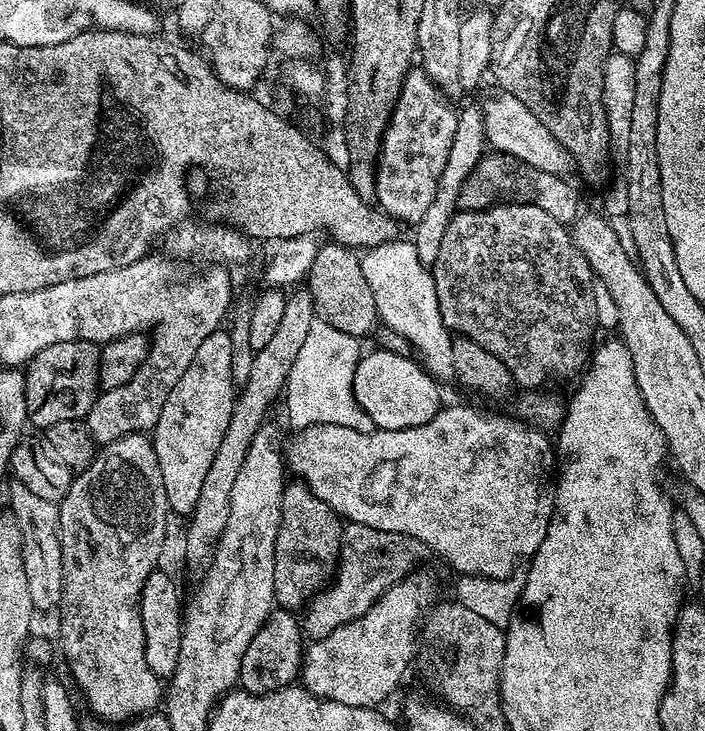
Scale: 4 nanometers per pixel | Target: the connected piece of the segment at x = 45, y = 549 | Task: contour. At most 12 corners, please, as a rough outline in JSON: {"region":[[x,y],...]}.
{"region":[[13,479],[12,516],[37,613],[60,608],[60,506]]}

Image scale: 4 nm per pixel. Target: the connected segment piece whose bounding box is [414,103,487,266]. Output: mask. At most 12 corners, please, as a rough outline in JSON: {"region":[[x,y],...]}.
{"region":[[483,107],[457,115],[434,202],[414,226],[435,265],[458,211],[460,188],[485,156]]}

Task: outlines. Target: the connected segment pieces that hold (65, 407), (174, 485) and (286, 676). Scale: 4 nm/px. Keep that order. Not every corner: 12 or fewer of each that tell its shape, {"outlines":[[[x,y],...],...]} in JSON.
{"outlines":[[[54,342],[24,372],[31,427],[83,421],[101,345]],[[217,330],[150,433],[173,513],[195,510],[230,425],[231,338]],[[273,610],[242,654],[239,687],[264,696],[301,675],[301,621]]]}

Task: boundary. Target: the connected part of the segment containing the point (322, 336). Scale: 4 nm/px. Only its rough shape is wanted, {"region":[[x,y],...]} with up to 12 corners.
{"region":[[316,318],[282,403],[293,429],[368,430],[361,341]]}

